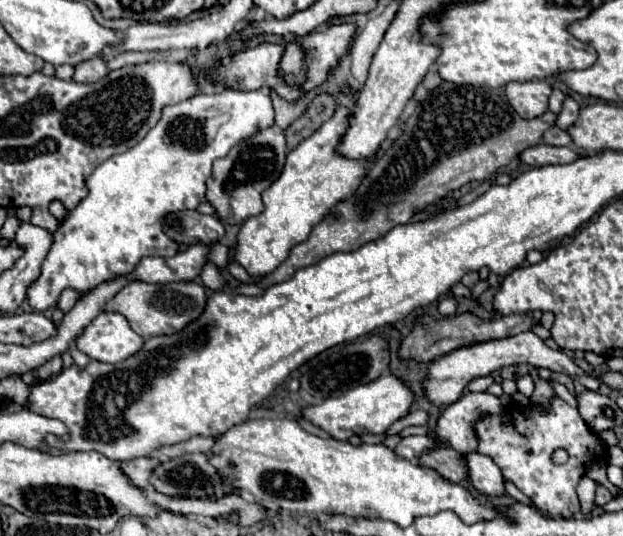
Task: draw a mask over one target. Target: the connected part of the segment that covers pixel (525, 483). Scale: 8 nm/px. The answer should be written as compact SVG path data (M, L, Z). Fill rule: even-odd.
M553 396L541 410L537 406L521 408L511 404L501 414L487 414L473 424L479 446L477 452L489 456L501 470L503 478L513 482L523 494L527 494L541 512L549 512L555 518L573 518L579 512L577 484L591 470L593 464L607 462L607 446L593 432L585 420L581 420L577 408ZM555 448L569 452L567 464L553 464L551 454Z

